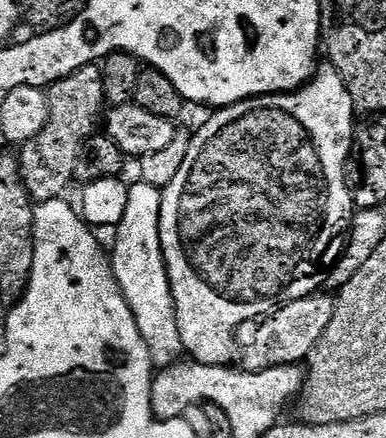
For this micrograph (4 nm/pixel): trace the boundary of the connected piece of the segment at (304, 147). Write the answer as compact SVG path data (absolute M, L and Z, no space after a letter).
M325 61L313 73L313 78L296 91L284 91L278 95L257 95L254 99L244 99L212 112L213 115L189 140L187 158L183 161L175 181L164 187L161 193L161 216L159 233L161 234L161 252L165 258L165 268L169 274L169 288L173 290L173 300L179 321L179 333L183 337L188 358L203 365L232 364L235 359L235 335L237 327L243 321L260 319L271 311L277 310L282 303L293 299L302 299L320 292L325 287L325 279L337 265L337 258L345 250L346 240L342 238L348 232L353 221L355 208L353 198L345 184L345 172L351 159L353 133L355 130L355 108L343 77L334 69L333 64Z

